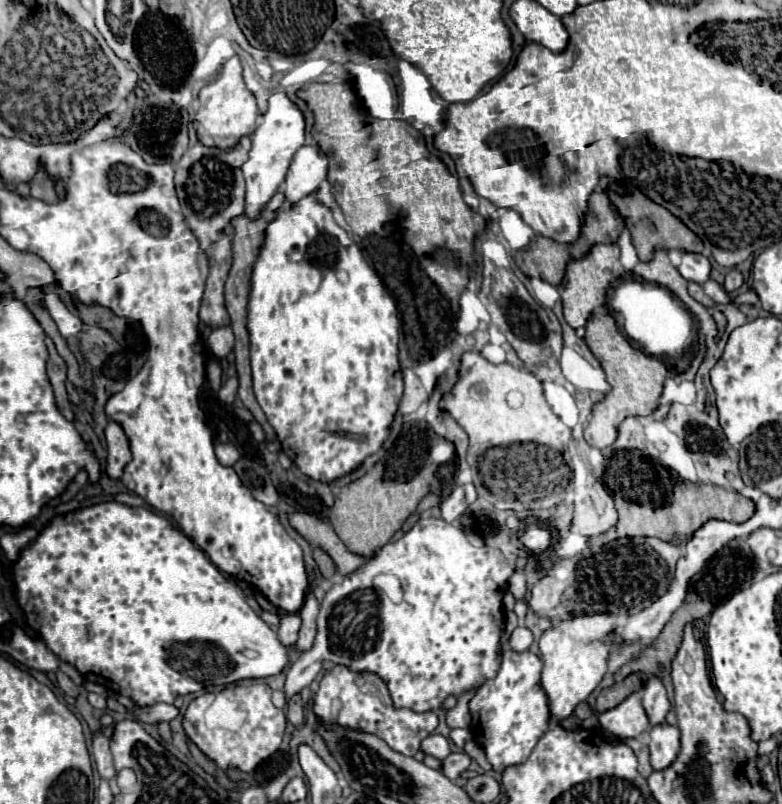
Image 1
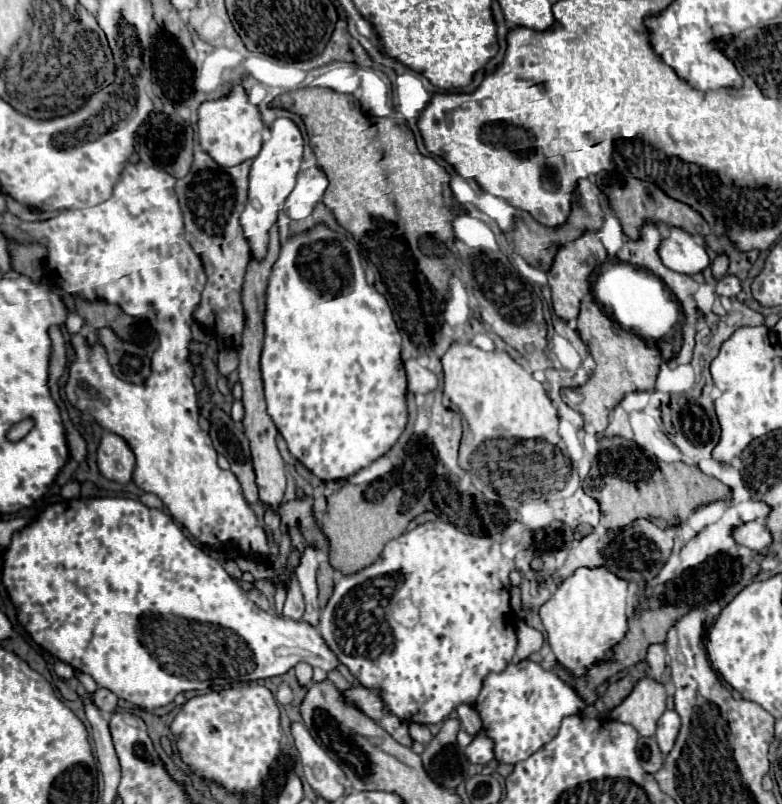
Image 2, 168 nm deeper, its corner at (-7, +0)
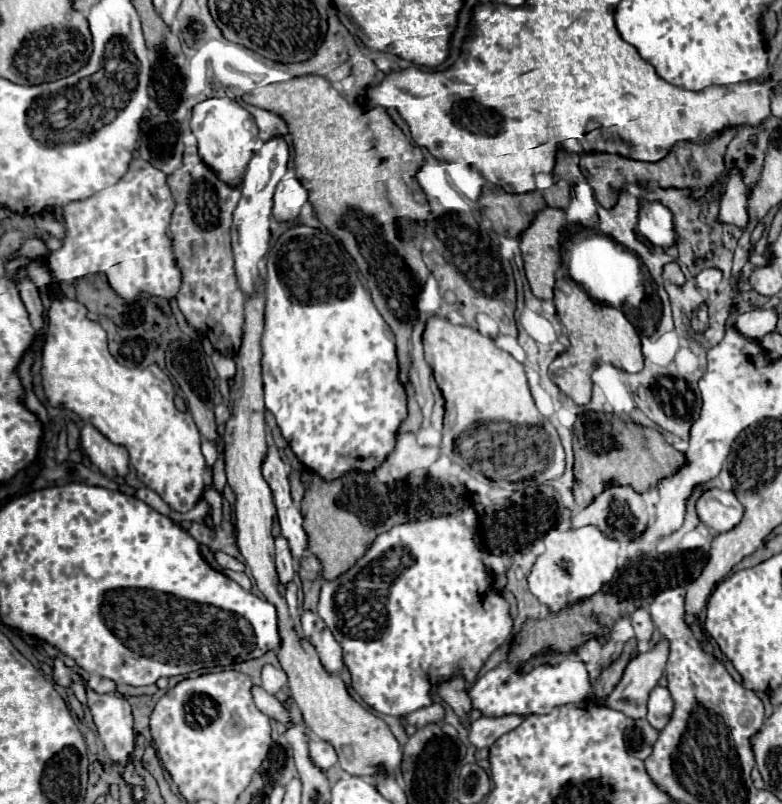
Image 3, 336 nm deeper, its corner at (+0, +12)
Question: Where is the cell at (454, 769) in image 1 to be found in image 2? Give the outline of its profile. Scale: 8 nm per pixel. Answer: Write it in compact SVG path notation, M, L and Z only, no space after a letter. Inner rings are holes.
M478 734L470 746L464 748L464 756L472 762L472 764L488 764L494 756L494 744L492 740L488 740L486 736Z

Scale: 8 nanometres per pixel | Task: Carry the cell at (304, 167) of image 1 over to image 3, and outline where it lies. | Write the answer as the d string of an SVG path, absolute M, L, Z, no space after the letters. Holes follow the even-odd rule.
M285 178L277 184L273 196L273 218L277 222L289 222L299 216L301 206L307 202L307 190L297 178Z

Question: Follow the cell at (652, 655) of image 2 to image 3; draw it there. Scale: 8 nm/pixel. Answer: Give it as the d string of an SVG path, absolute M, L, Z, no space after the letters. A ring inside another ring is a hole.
M637 608L633 612L633 628L635 628L637 640L645 640L645 642L651 640L653 622L651 622L651 616L649 616L649 610L647 608Z

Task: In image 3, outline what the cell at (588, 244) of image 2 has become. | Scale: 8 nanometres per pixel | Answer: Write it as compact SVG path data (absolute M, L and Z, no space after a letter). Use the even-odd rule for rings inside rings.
M543 208L535 214L531 226L523 230L517 238L519 250L523 256L525 276L529 280L531 292L541 300L553 298L553 284L555 284L555 270L561 266L561 230L567 226L567 220L563 216L563 210L559 208Z

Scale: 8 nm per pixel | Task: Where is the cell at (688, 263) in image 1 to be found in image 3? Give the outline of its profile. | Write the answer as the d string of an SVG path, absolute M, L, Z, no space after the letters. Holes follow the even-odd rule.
M657 200L649 202L647 206L643 206L643 204L639 206L637 228L657 248L667 248L667 246L673 246L677 242L673 214L667 206L663 206Z

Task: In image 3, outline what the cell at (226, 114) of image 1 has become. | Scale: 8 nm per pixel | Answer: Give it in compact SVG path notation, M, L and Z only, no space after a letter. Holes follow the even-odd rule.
M209 98L193 108L191 130L197 138L201 160L233 188L241 188L243 174L257 148L257 124L253 116L231 98Z

